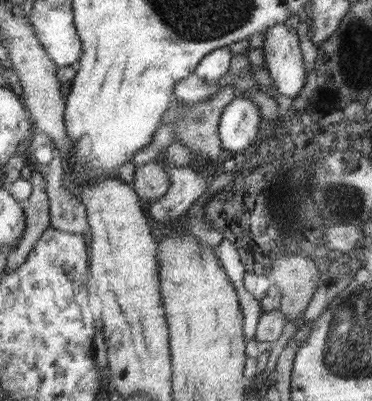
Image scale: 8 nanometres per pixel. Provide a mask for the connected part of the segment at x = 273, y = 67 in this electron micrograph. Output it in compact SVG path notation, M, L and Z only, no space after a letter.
M282 22L266 31L266 40L261 47L266 68L278 94L289 96L292 100L307 80L299 42L298 33Z

